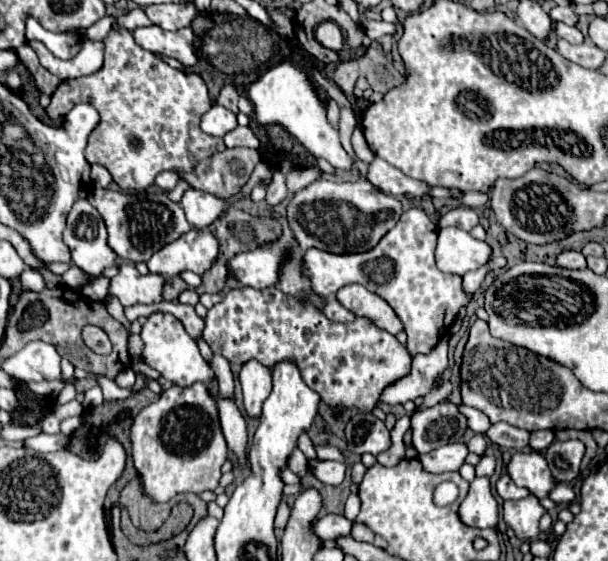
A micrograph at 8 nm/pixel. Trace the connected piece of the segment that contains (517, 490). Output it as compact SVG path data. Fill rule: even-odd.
M502 475L500 481L496 483L496 491L502 499L522 499L522 497L528 497L530 491L528 489L522 489L522 487L516 487L514 481L510 479L510 475Z

